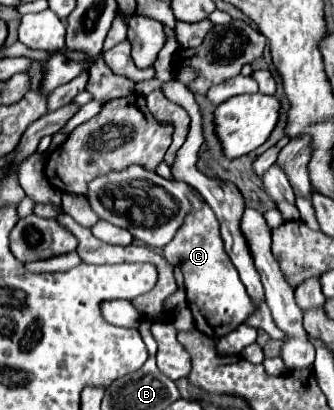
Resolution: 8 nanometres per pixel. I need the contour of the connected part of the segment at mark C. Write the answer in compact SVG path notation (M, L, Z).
M191 197L191 203L193 213L185 217L185 223L179 227L173 241L169 241L161 251L163 257L173 267L179 267L185 277L187 303L193 309L197 329L211 339L219 339L237 329L253 313L253 303L237 275L237 269L229 263L229 255L225 255L219 235L219 221L211 207L201 197Z

